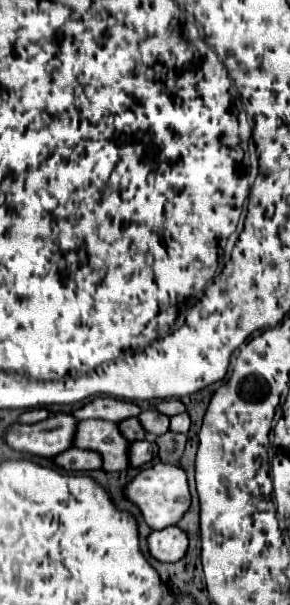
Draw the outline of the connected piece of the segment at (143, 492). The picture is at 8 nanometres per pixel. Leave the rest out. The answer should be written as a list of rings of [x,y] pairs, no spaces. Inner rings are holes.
[[[155,464],[155,466],[151,466],[151,468],[145,468],[145,470],[141,470],[125,488],[123,488],[123,494],[125,494],[125,498],[129,500],[129,502],[133,502],[139,510],[141,510],[141,514],[143,514],[143,518],[145,518],[145,522],[147,522],[147,526],[151,528],[151,530],[161,530],[161,528],[165,528],[165,526],[173,526],[173,524],[177,524],[179,520],[181,520],[181,516],[185,514],[185,510],[189,508],[189,504],[191,504],[191,494],[189,494],[189,486],[187,486],[187,476],[185,476],[185,472],[179,468],[179,466],[175,466],[175,464]]]

